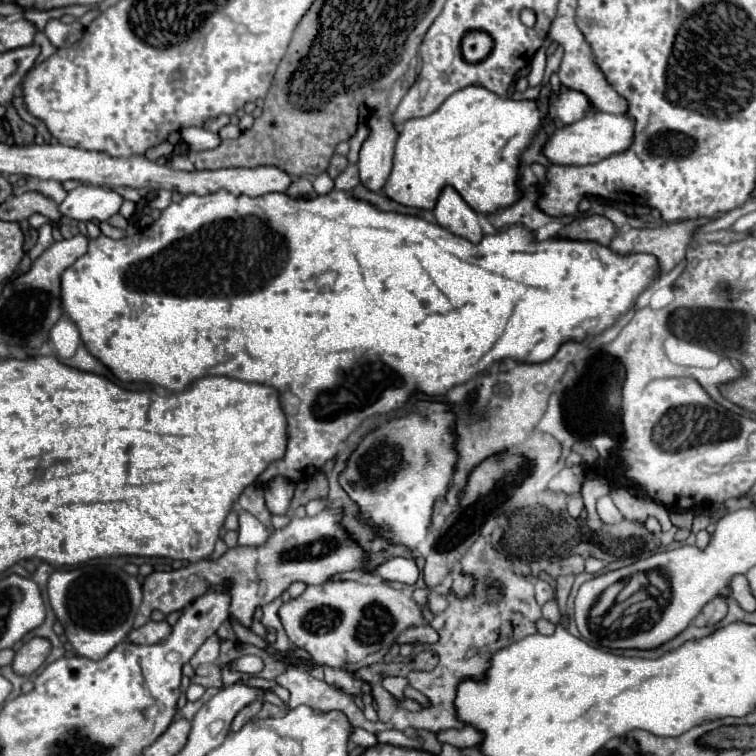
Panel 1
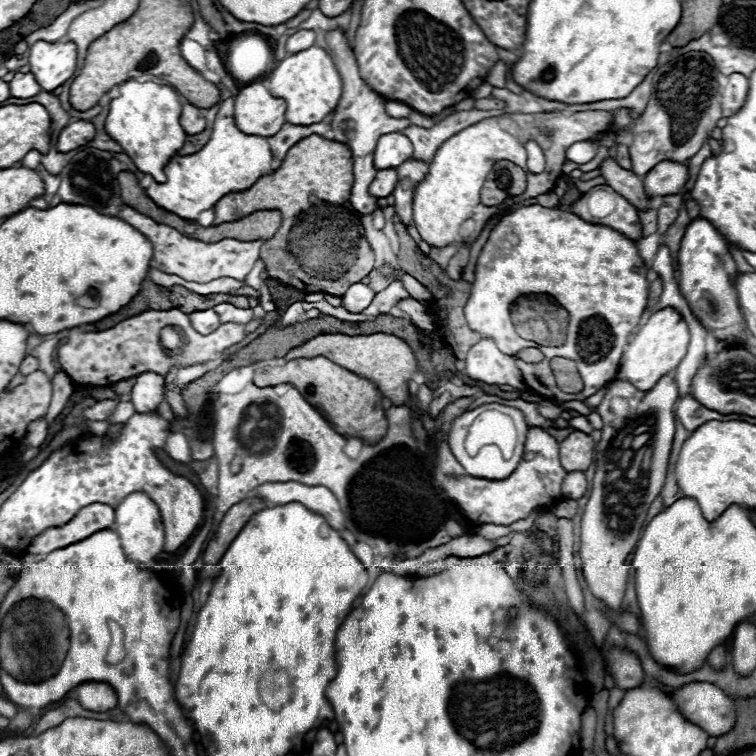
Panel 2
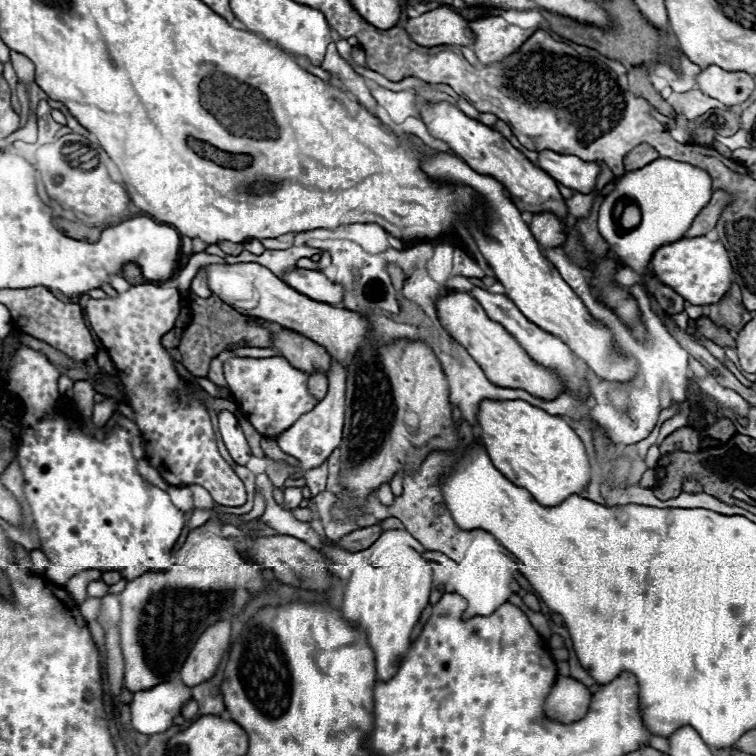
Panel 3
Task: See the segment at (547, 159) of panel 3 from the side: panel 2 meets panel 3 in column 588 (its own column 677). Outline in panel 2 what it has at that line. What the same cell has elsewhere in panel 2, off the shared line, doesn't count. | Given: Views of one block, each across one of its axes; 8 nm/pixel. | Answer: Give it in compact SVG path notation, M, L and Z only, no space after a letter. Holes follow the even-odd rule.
M664 160L644 176L644 192L648 198L678 194L688 180L688 166Z

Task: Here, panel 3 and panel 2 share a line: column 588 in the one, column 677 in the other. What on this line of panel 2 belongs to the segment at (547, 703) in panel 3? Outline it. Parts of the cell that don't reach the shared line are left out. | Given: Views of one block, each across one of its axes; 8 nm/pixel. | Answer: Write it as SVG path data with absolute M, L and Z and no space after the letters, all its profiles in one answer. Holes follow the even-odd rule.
M692 682L672 692L672 696L680 712L710 736L722 736L736 724L734 700L714 684Z

